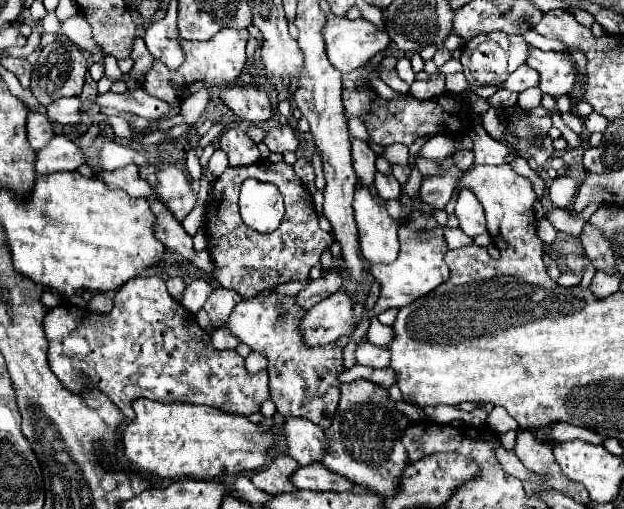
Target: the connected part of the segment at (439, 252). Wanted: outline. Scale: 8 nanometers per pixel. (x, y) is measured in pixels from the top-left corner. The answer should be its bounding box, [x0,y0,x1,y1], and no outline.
[344,211,450,363]

